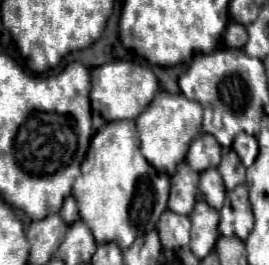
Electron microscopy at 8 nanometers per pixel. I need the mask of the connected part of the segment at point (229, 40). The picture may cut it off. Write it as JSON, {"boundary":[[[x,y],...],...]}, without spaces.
{"boundary":[[[230,23],[226,27],[226,35],[224,35],[224,45],[226,47],[234,47],[234,49],[242,49],[244,43],[248,41],[248,33],[246,27],[240,23]]]}

